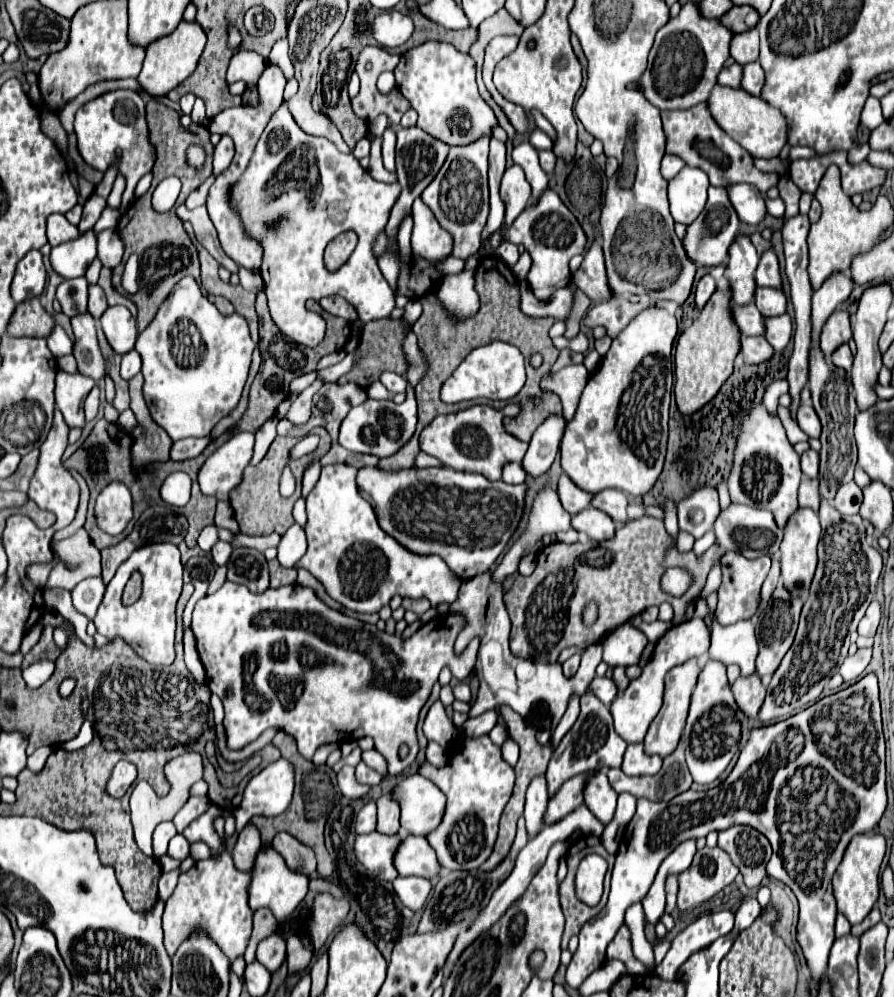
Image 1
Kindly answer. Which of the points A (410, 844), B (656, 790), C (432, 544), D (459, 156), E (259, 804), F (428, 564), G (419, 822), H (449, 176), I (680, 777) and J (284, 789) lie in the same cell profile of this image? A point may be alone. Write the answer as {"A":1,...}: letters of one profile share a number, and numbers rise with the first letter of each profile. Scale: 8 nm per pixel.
{"A":1,"B":2,"C":3,"D":4,"E":5,"F":6,"G":7,"H":4,"I":2,"J":5}

